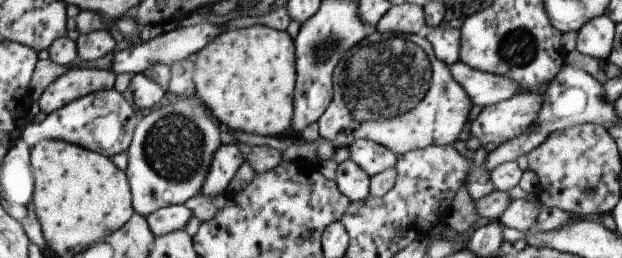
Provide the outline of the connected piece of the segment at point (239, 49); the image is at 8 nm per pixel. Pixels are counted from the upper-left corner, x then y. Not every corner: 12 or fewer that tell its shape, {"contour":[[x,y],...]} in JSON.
{"contour":[[264,25],[196,52],[196,98],[230,130],[290,134],[293,39]]}

